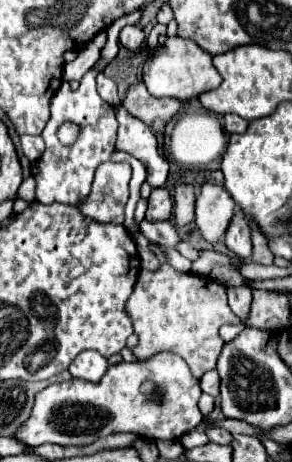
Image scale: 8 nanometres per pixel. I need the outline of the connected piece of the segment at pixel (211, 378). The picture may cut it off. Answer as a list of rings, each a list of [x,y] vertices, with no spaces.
[[[213,369],[209,373],[205,373],[205,377],[201,377],[201,389],[203,393],[209,393],[213,397],[219,395],[219,385],[221,385],[221,379],[219,379],[219,373]]]

